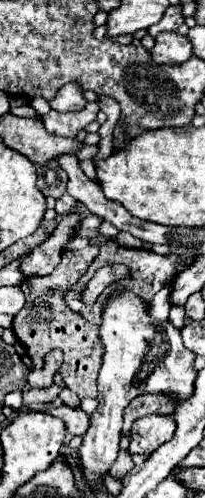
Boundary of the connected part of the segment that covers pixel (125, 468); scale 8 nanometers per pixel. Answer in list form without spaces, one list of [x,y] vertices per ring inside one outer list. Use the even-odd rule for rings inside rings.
[[[120,451],[118,453],[118,459],[116,459],[116,463],[110,467],[110,475],[112,477],[124,477],[124,473],[128,473],[130,469],[134,467],[134,461],[132,461],[132,457],[130,457],[130,453],[128,451]]]

